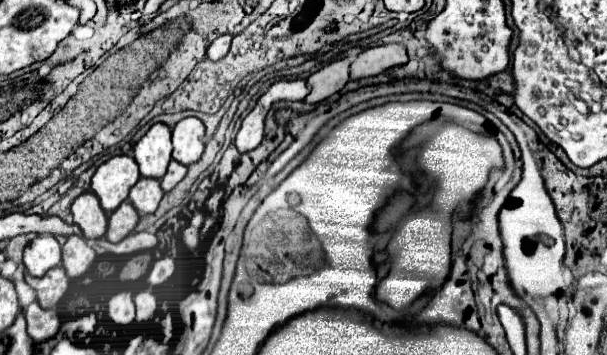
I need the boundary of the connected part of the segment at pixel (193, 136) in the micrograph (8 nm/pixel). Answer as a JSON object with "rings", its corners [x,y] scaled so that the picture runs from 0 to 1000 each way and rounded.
{"rings":[[[306,330],[293,341],[283,363],[283,403],[287,403],[283,442],[303,465],[326,454],[339,420],[336,369],[339,358],[326,330]]]}

